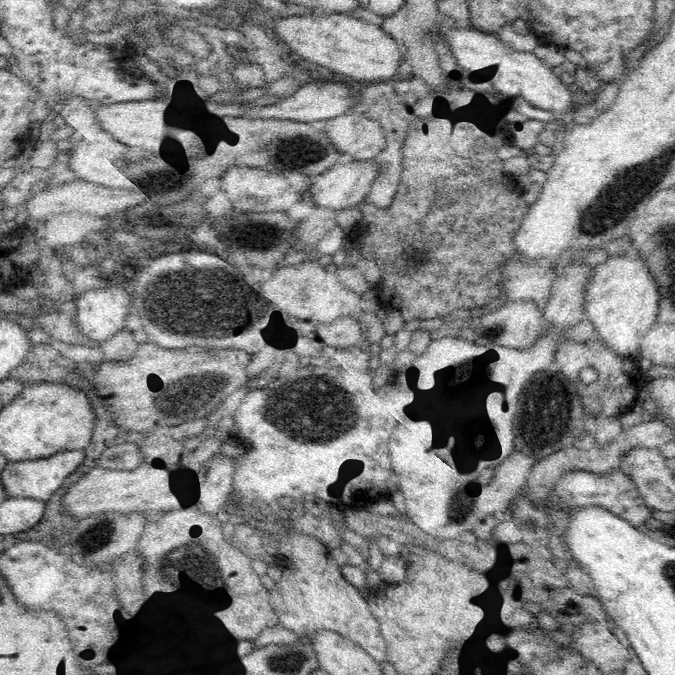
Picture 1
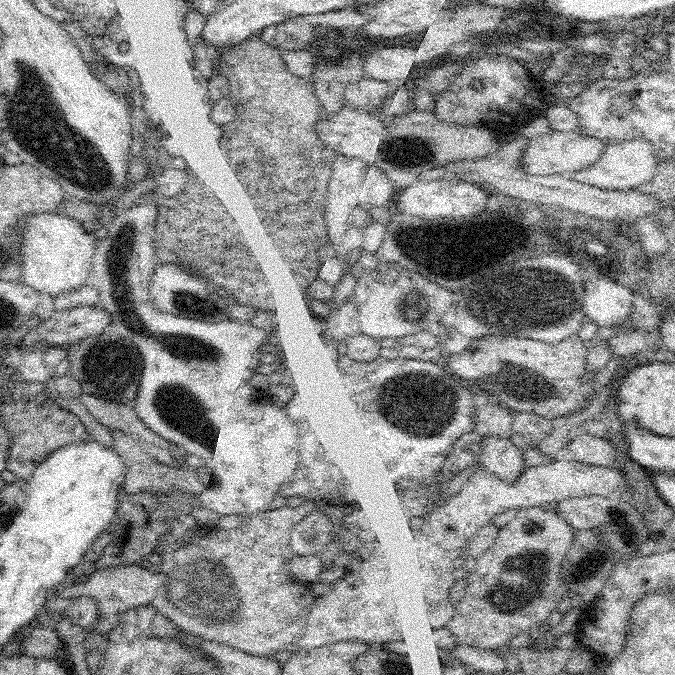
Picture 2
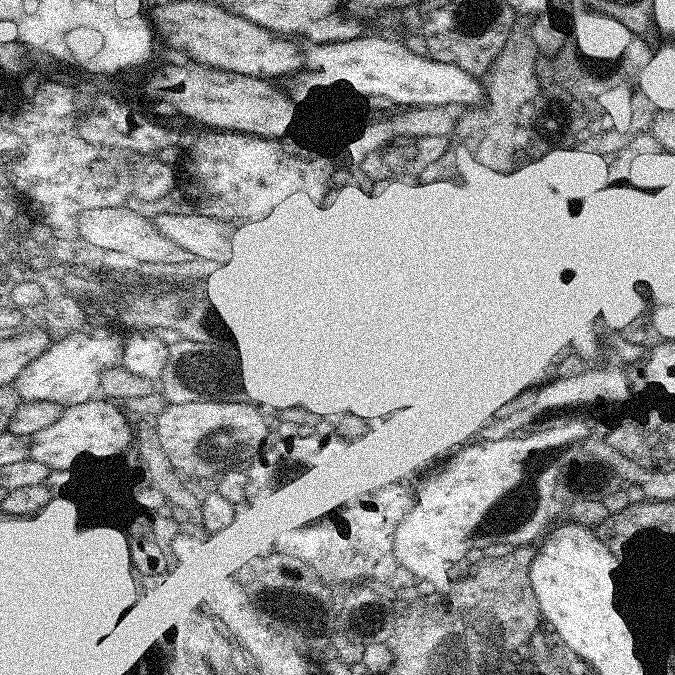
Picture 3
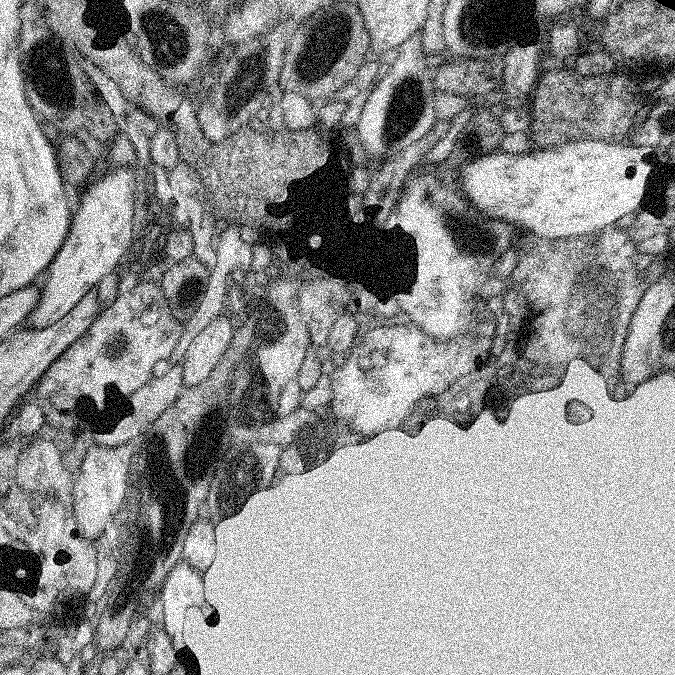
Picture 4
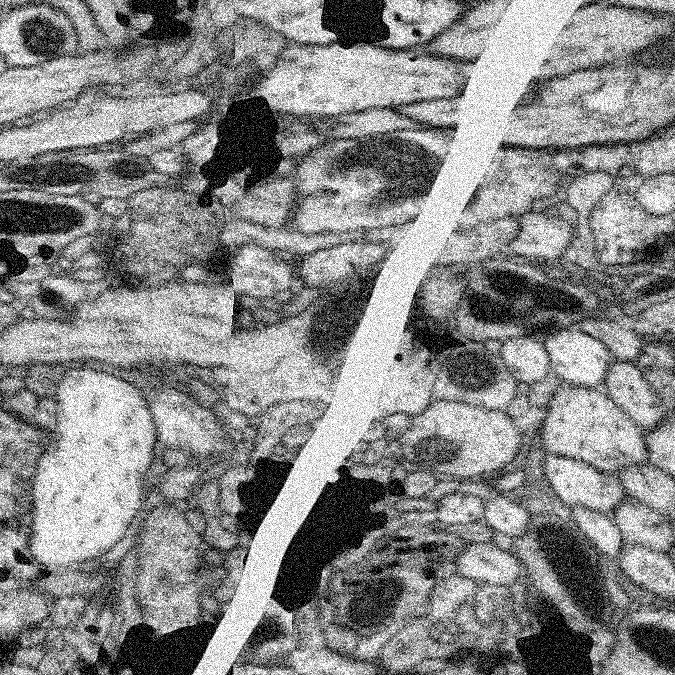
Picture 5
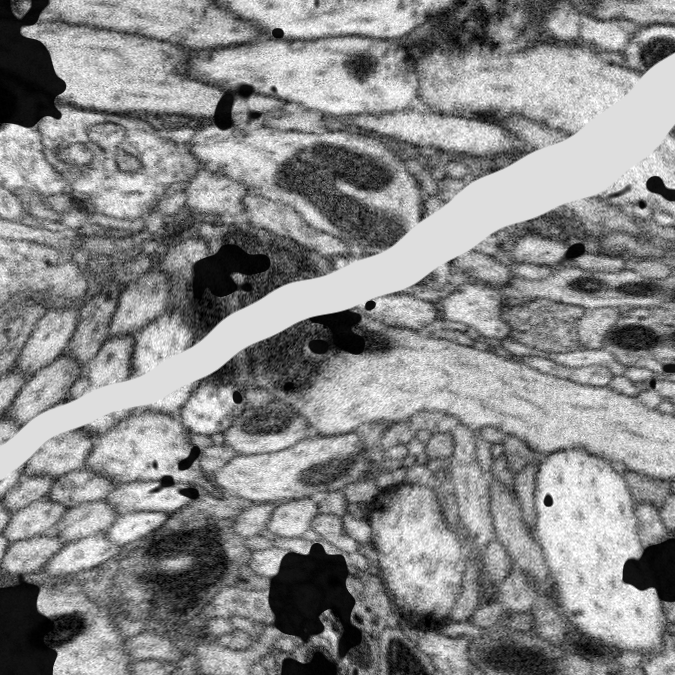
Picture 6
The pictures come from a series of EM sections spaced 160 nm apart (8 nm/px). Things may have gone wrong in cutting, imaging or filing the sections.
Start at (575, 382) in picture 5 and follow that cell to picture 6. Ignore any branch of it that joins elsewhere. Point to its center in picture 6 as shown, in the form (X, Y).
(159, 353)

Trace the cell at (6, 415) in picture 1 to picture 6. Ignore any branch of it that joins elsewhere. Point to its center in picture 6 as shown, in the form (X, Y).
(155, 449)

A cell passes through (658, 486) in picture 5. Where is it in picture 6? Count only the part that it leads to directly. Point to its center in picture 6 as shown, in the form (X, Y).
(71, 490)

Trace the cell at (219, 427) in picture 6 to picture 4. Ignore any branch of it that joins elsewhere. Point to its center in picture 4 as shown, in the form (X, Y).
(203, 546)

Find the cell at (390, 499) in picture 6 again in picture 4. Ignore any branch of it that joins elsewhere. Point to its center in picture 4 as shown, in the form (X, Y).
(376, 402)

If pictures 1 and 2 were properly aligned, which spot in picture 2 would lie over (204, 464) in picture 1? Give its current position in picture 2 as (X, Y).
(526, 466)

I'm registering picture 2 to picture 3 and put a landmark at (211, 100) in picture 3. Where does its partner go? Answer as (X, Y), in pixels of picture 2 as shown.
(510, 23)

